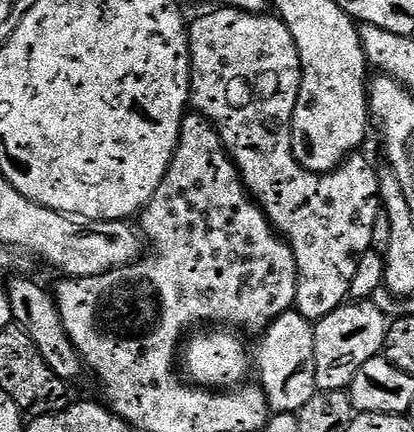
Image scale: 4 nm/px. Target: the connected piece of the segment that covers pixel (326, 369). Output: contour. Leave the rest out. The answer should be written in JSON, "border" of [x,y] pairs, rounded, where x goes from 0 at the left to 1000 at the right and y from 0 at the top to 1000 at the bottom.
{"border":[[[899,694],[843,697],[761,748],[758,843],[766,905],[838,905],[855,870],[865,870],[865,852],[874,852],[884,833],[911,826],[925,813],[940,752],[940,729],[925,727]]]}

